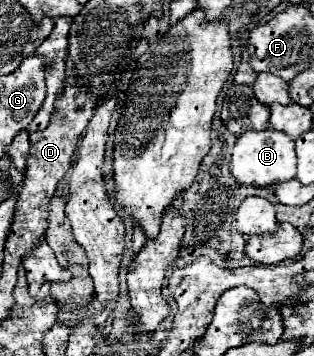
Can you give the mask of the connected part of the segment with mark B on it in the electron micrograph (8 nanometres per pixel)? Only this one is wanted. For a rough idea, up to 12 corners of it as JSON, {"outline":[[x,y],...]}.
{"outline":[[281,131],[237,137],[229,171],[243,185],[293,179],[293,139]]}

